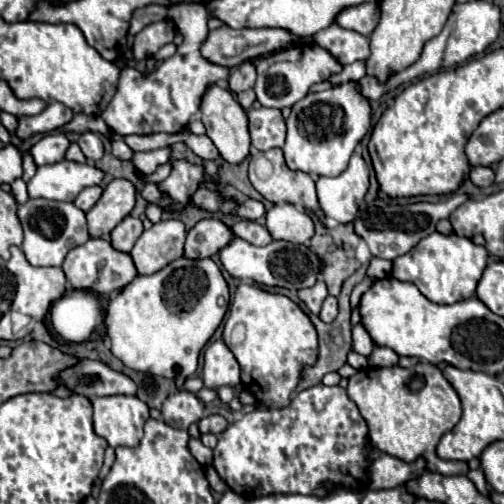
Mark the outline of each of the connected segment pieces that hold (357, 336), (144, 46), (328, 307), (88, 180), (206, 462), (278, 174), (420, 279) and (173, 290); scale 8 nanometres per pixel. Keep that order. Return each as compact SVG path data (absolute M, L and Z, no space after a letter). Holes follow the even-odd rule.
M356 324L356 326L352 328L352 344L354 344L354 350L356 350L358 354L362 354L362 356L368 356L368 354L372 352L374 342L372 342L368 330L364 328L364 324Z
M162 20L162 22L146 26L142 32L138 32L134 36L132 58L136 62L140 62L140 60L156 54L164 44L172 42L174 34L176 34L176 24L172 20Z
M328 296L328 298L324 300L324 304L322 304L320 318L322 318L324 322L332 322L332 320L336 318L336 314L338 314L338 300L336 300L334 296Z
M62 160L52 166L40 166L28 182L30 198L72 202L84 188L102 182L102 172L90 164Z
M190 438L190 450L192 450L192 456L204 466L204 468L212 468L212 450L206 448L200 440L196 438Z
M272 148L268 152L252 152L250 158L250 166L248 166L248 178L252 182L252 186L270 202L280 204L280 202L288 202L288 204L296 204L302 206L306 210L312 210L314 214L320 214L320 204L316 198L316 188L314 188L314 180L304 174L304 172L294 172L286 166L282 150L280 148ZM262 160L266 160L266 168L264 172L260 172Z
M434 232L428 238L422 238L408 254L392 262L392 278L416 284L418 290L436 304L456 304L476 294L476 286L486 268L486 262L488 252L484 246L478 246L470 238L456 234L444 236Z
M178 258L166 268L150 276L136 276L106 308L106 328L112 340L112 354L122 360L126 368L164 376L172 380L186 380L198 368L198 358L206 342L212 338L228 310L228 284L222 278L214 260Z

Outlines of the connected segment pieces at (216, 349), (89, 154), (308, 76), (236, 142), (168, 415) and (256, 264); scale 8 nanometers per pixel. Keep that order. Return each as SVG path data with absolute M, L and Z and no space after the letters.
M224 340L212 342L204 352L204 366L202 366L202 380L206 388L220 388L220 386L238 386L240 384L240 366Z
M84 132L80 134L80 140L78 140L78 146L82 148L84 156L88 158L88 162L96 162L102 158L104 154L104 146L102 146L102 140L94 134L94 132Z
M302 44L294 50L284 50L284 52L278 52L278 56L274 58L260 58L256 60L256 72L258 72L258 78L256 78L256 84L254 84L254 92L256 92L256 98L262 106L268 106L268 108L292 108L296 102L300 102L312 84L318 84L318 82L324 82L328 80L330 76L338 74L342 70L340 62L336 62L336 58L332 58L332 54L328 54L328 50L320 48L318 44Z
M212 84L208 86L206 94L202 96L202 102L200 102L200 112L202 112L202 124L206 126L206 134L208 138L214 142L214 146L218 148L220 156L224 160L228 160L230 164L240 164L248 154L250 154L250 138L248 138L248 118L246 118L246 112L244 108L236 102L236 98Z
M176 392L162 402L162 420L180 430L188 430L190 424L204 416L204 406L192 392Z
M232 238L232 242L222 248L220 252L222 266L232 278L244 280L244 282L256 282L264 286L276 286L276 288L288 288L288 290L302 290L316 284L318 272L322 270L322 260L316 256L316 252L302 244L290 244L284 240L272 240L268 246L252 246L244 242L242 238Z

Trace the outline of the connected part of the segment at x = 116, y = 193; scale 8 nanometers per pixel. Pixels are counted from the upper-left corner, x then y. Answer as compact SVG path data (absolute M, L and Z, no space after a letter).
M112 180L100 200L86 212L88 232L92 238L108 238L116 224L120 224L134 208L136 188L128 180Z

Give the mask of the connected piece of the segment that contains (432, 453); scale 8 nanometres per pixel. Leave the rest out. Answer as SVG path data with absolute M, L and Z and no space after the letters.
M418 362L412 368L366 368L350 378L346 390L368 424L370 440L382 452L406 462L424 456L428 460L428 470L444 476L468 474L466 462L442 460L436 456L440 438L450 432L462 418L460 398L452 384L442 376L438 366L430 362Z

